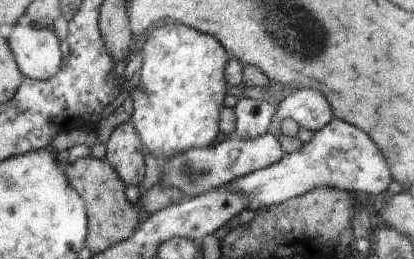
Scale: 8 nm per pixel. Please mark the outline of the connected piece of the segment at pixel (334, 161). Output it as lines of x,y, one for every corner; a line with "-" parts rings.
333,119
327,126
318,130
310,142
304,143
291,154
285,154
281,162
236,178
226,186
248,201
256,200
261,206
269,206
303,196
319,187
376,196
387,190
392,179
386,160
382,158
374,142
358,128
342,120

